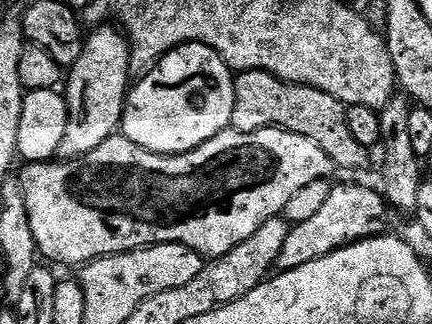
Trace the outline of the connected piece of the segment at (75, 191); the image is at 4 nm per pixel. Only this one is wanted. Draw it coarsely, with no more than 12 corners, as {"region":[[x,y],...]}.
{"region":[[232,128],[186,154],[118,132],[19,178],[42,259],[221,258],[331,156]]}

